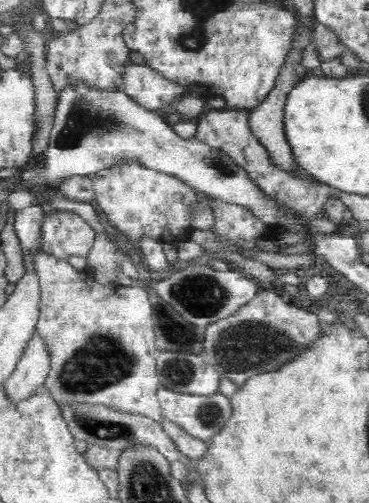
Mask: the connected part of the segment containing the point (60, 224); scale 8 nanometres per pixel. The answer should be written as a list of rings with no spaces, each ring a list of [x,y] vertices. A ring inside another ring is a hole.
[[[74,213],[47,216],[43,228],[43,252],[60,258],[87,258],[94,244],[93,228]]]

